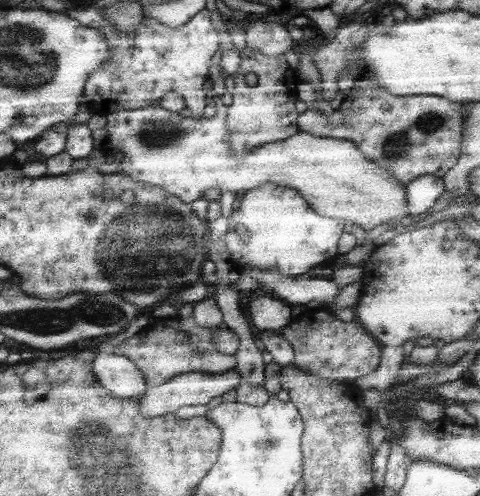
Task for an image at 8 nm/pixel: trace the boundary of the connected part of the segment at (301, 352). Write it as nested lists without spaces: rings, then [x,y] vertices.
[[[325,308],[315,312],[305,312],[293,322],[289,328],[281,332],[281,336],[293,348],[293,364],[305,374],[313,374],[317,378],[327,378],[335,382],[353,382],[361,376],[367,376],[377,370],[381,358],[381,344],[357,322],[341,322],[335,320],[331,312]]]

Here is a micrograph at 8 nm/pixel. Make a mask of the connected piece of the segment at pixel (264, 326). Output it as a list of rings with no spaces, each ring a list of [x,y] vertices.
[[[275,296],[255,298],[249,304],[247,312],[251,312],[251,324],[253,324],[255,332],[279,334],[279,330],[291,322],[289,304],[283,300],[277,300]]]

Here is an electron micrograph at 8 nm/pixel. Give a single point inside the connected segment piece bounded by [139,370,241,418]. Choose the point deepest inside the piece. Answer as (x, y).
(189, 389)

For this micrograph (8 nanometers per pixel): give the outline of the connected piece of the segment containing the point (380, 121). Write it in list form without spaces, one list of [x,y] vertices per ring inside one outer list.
[[[361,76],[355,86],[349,90],[349,94],[343,98],[341,106],[331,114],[323,116],[319,110],[303,110],[297,116],[299,132],[307,132],[311,136],[321,138],[335,138],[335,140],[347,140],[357,144],[361,154],[387,170],[401,186],[407,186],[413,182],[413,178],[419,176],[435,176],[443,178],[445,172],[455,166],[459,158],[459,146],[463,142],[463,106],[457,102],[449,102],[447,98],[439,96],[395,96],[387,94],[385,90],[379,90],[379,86],[373,84],[373,78]]]

